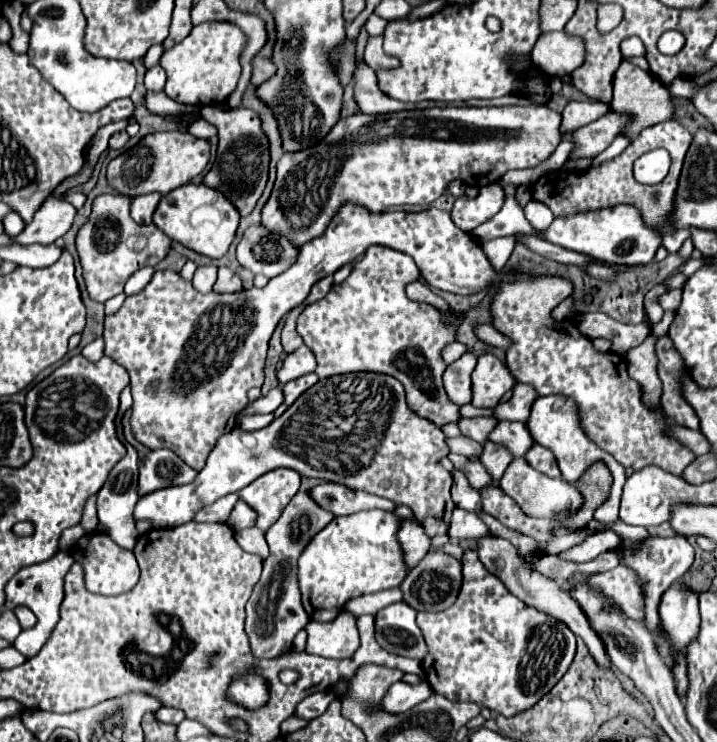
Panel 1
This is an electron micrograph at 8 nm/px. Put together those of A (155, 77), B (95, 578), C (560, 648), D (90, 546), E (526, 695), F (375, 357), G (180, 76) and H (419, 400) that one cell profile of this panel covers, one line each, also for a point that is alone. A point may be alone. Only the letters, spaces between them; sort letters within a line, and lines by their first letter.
A
B D
C E
F H
G

